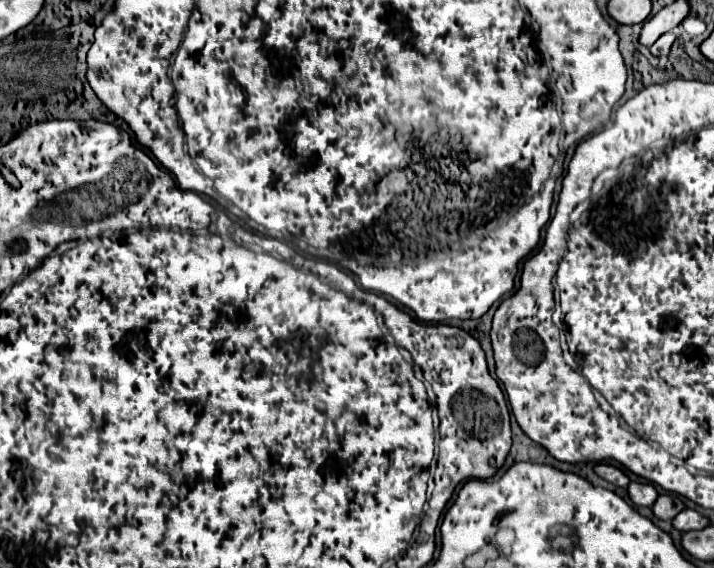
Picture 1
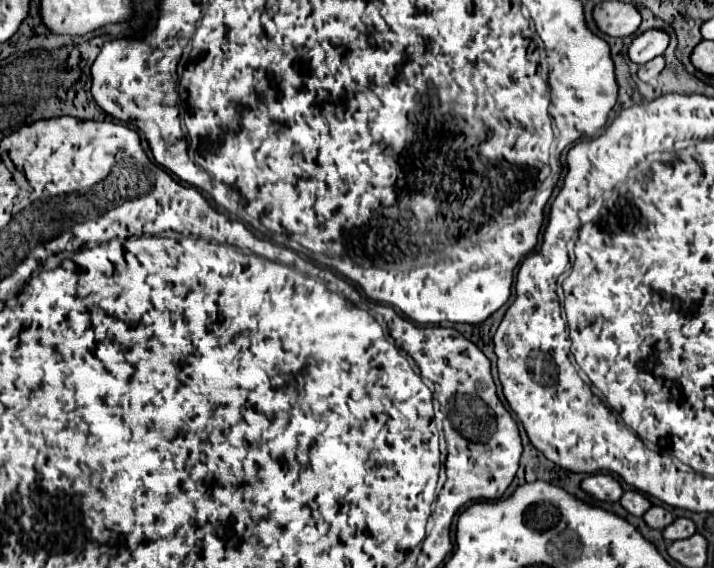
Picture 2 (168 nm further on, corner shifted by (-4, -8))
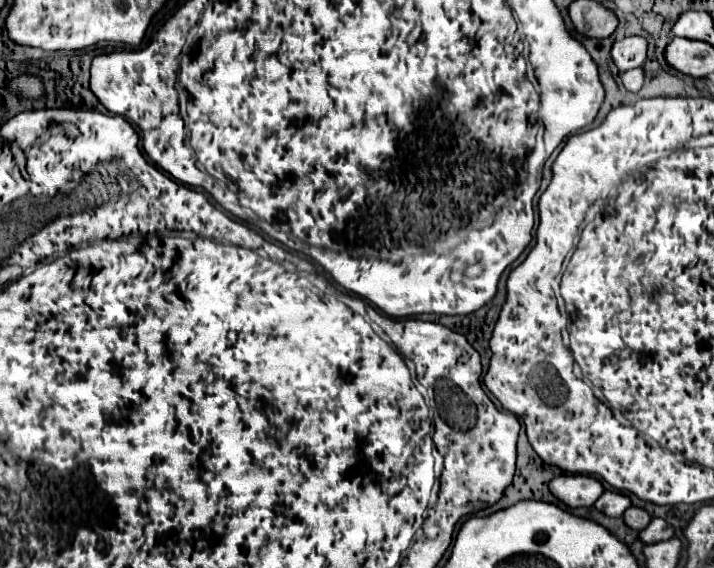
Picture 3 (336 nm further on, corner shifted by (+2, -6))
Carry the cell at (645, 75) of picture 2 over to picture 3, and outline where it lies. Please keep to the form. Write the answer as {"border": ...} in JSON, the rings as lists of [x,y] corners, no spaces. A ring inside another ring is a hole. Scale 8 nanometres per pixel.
{"border":[[[632,68],[632,70],[626,70],[622,74],[622,84],[630,90],[630,92],[638,92],[644,84],[644,68]]]}

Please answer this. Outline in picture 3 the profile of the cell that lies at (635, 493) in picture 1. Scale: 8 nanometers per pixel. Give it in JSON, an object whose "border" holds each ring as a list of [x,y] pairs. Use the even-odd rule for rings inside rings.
{"border":[[[604,492],[594,506],[602,510],[606,516],[622,516],[632,506],[632,502],[628,496],[620,492]]]}

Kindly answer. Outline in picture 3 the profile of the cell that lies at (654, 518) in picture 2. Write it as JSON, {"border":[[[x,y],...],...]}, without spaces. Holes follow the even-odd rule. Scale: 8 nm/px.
{"border":[[[630,506],[630,508],[624,512],[624,520],[626,520],[626,524],[628,524],[630,528],[634,528],[634,530],[644,530],[644,528],[650,524],[652,516],[650,516],[644,508]]]}

